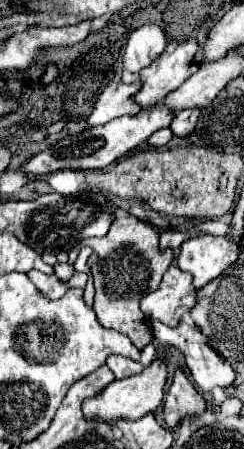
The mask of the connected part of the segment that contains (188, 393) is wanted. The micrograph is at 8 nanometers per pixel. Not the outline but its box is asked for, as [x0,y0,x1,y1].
[163,367,205,427]

